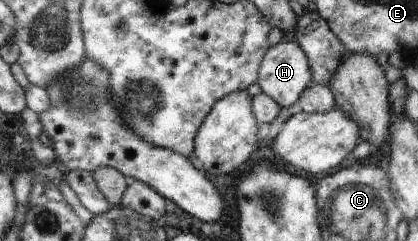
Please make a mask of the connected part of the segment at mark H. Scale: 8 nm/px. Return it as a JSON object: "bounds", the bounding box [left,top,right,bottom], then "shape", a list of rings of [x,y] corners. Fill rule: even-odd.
{"bounds":[257,39,312,107],"shape":[[[283,39],[276,45],[269,46],[262,56],[257,71],[257,84],[260,91],[270,97],[278,107],[290,107],[312,79],[304,52],[292,39]]]}

